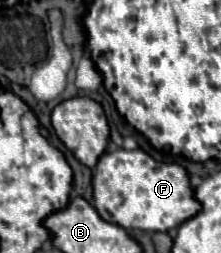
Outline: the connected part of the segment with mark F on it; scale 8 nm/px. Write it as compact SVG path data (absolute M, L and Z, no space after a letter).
M141 149L103 153L93 173L93 205L101 219L123 229L169 231L199 213L199 201L189 185L187 171L175 163L159 163Z

